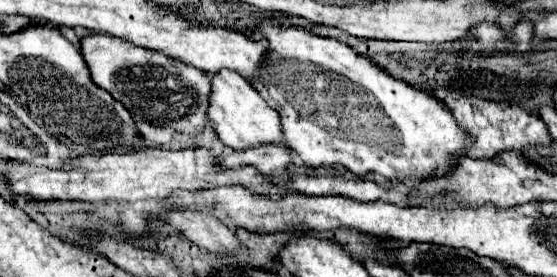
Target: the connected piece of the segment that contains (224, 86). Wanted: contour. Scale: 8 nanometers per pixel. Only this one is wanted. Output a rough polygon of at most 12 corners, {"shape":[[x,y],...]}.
{"shape":[[211,79],[209,119],[235,151],[285,145],[281,117],[249,81]]}

